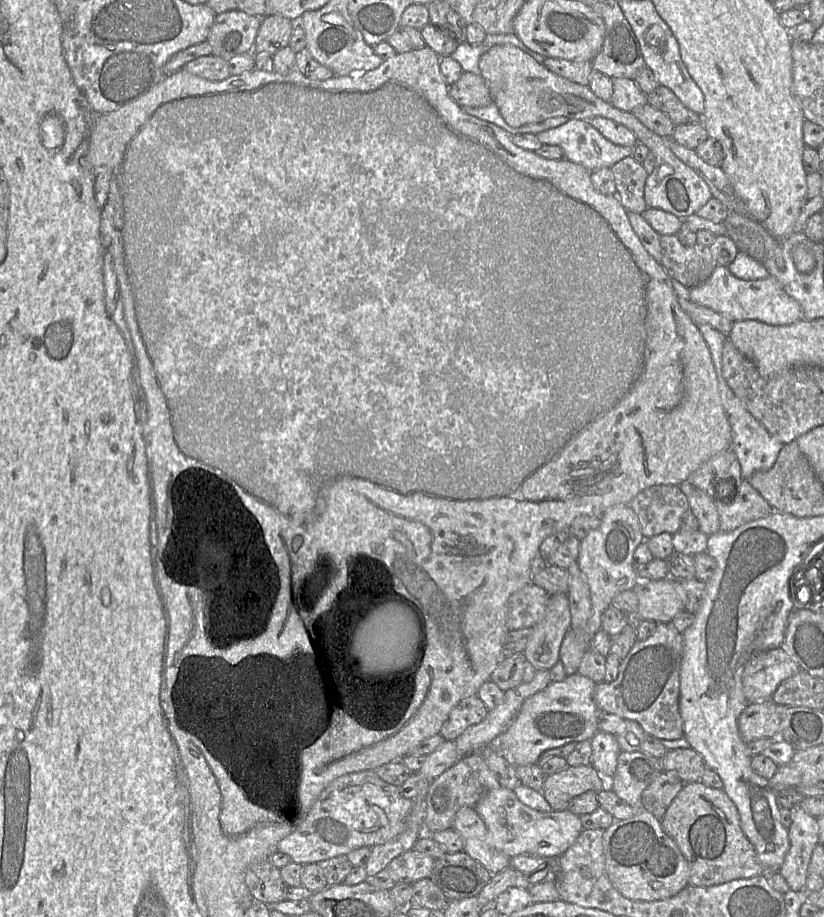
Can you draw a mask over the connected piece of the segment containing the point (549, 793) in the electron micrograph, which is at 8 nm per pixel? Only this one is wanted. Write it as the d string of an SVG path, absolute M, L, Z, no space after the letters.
M592 765L567 766L546 776L542 794L554 811L564 811L574 797L590 790L598 793L607 784Z

